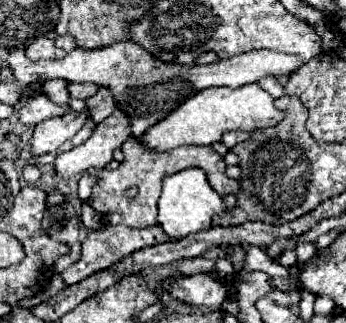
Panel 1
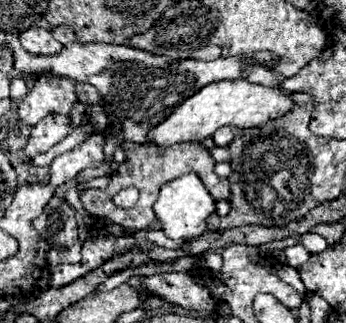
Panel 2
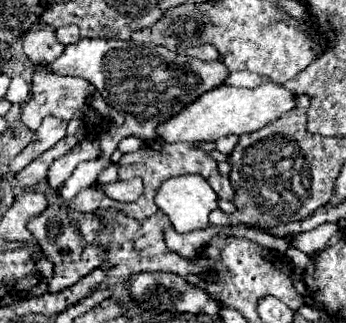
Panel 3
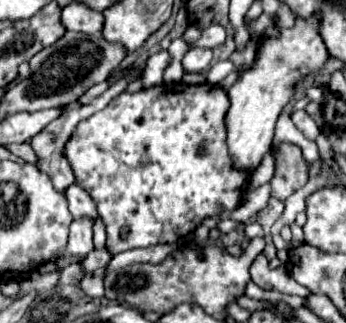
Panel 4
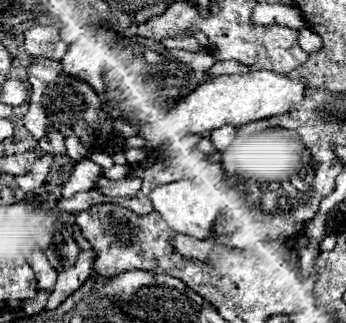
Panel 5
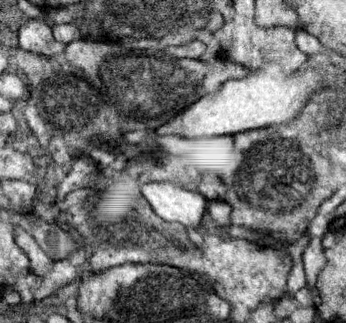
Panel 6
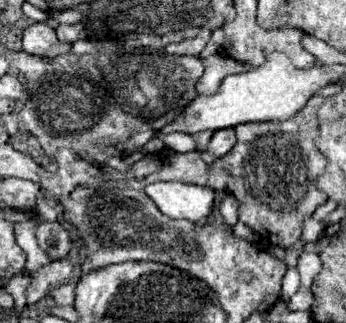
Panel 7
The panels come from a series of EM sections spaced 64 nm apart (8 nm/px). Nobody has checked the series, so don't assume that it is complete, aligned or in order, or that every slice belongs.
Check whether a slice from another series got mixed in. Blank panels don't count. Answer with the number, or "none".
4

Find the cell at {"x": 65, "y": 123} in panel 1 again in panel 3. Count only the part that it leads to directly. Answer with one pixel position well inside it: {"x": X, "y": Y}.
{"x": 52, "y": 131}

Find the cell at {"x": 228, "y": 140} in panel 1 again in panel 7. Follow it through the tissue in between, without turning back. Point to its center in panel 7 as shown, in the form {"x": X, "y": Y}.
{"x": 224, "y": 141}

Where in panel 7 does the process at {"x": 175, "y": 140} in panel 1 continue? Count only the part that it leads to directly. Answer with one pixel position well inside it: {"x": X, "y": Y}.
{"x": 275, "y": 91}

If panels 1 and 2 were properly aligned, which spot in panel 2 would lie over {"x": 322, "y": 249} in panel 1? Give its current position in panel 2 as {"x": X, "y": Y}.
{"x": 320, "y": 249}

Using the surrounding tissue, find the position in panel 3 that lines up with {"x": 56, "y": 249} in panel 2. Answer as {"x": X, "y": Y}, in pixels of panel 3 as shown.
{"x": 60, "y": 251}

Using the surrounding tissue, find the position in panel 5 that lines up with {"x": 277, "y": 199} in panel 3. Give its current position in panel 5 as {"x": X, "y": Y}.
{"x": 277, "y": 195}

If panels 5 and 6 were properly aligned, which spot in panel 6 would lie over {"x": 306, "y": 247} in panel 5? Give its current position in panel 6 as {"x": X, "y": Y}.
{"x": 309, "y": 244}

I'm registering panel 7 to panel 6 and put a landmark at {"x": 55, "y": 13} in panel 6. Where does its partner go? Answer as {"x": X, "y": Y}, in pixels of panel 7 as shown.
{"x": 60, "y": 15}

